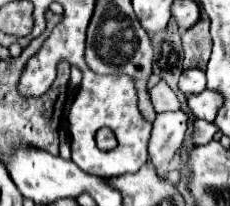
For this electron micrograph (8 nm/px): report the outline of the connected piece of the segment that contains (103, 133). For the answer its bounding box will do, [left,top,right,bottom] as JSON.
[95,128,117,150]

